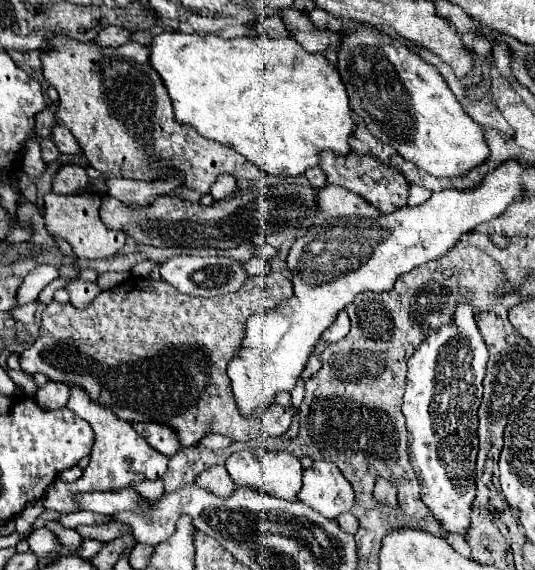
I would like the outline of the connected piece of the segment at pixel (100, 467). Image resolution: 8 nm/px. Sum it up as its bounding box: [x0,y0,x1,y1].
[41,386,167,512]

